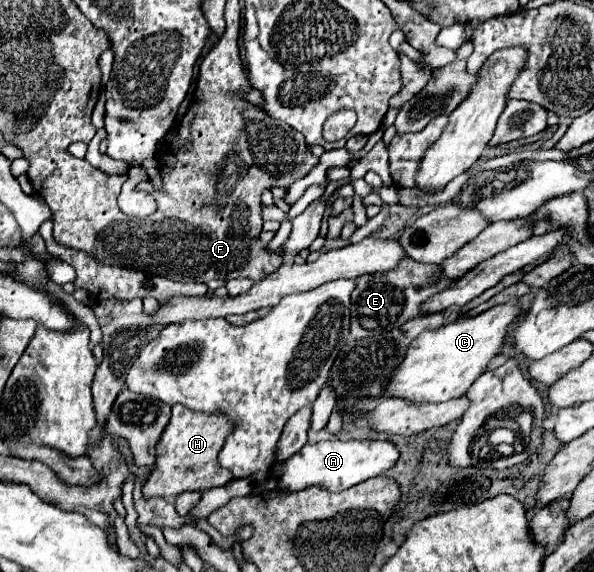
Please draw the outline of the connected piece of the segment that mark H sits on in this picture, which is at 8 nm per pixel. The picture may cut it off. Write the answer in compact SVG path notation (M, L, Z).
M182 405L172 407L170 423L166 425L160 443L156 445L156 463L142 483L142 495L148 497L176 497L184 491L208 491L212 487L224 487L232 481L232 473L218 465L216 457L222 449L226 435L232 431L232 423L224 415L206 415L190 411Z

